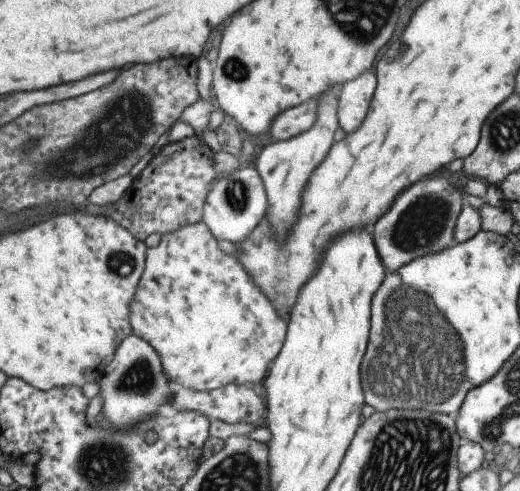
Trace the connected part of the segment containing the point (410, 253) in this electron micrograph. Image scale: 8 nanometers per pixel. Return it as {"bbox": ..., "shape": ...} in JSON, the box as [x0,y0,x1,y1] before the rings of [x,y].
{"bbox":[373,175,463,272],"shape":[[[435,175],[425,176],[403,189],[385,211],[385,217],[381,215],[373,225],[375,247],[379,249],[381,245],[383,267],[392,272],[417,257],[437,253],[455,243],[453,227],[463,204],[463,194]]]}

